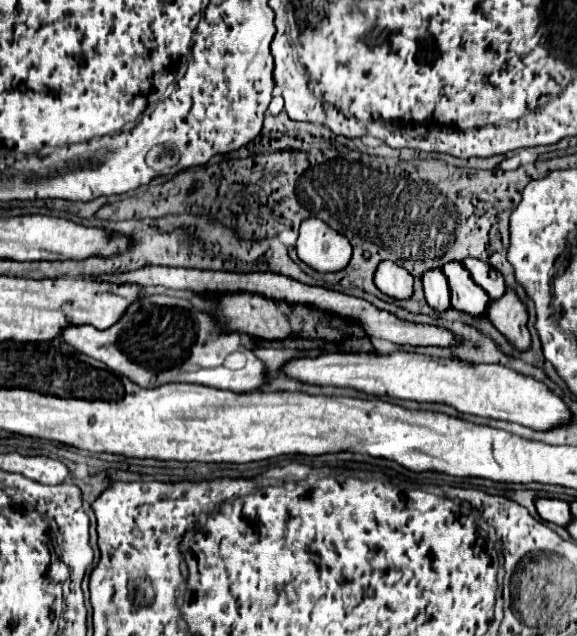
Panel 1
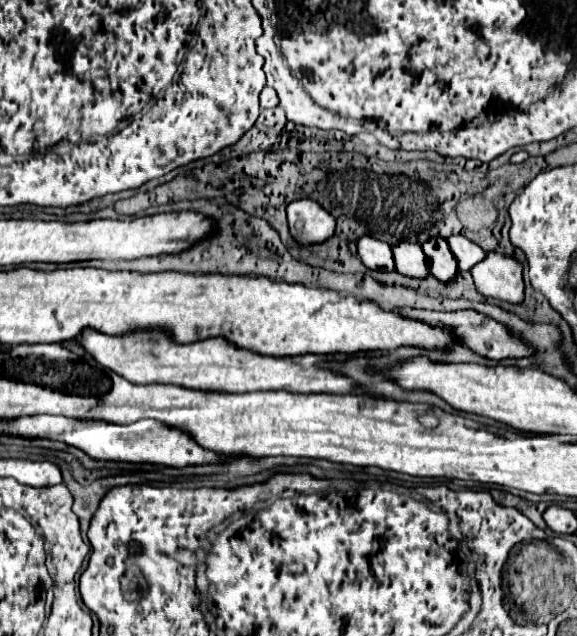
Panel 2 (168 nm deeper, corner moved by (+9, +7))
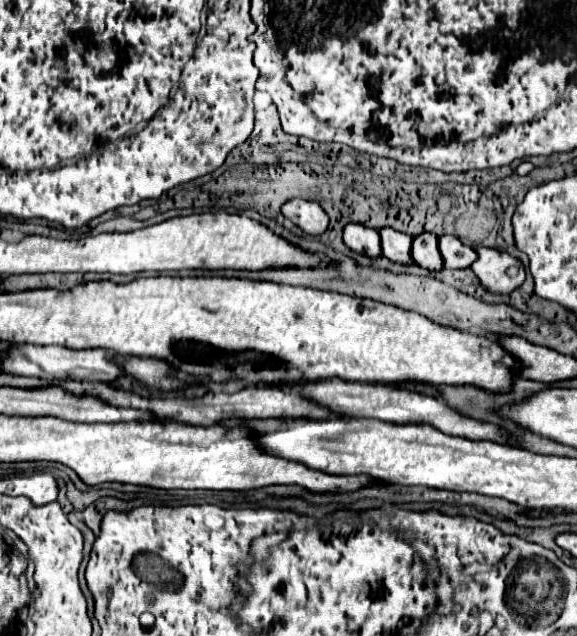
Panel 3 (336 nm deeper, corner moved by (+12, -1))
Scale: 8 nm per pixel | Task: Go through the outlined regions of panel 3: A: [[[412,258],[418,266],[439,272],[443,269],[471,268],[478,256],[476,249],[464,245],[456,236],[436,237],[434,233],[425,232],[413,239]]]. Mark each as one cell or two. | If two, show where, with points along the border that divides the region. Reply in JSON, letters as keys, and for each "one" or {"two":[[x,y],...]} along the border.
{"A":{"two":[[439,237],[438,248],[444,268]]}}

